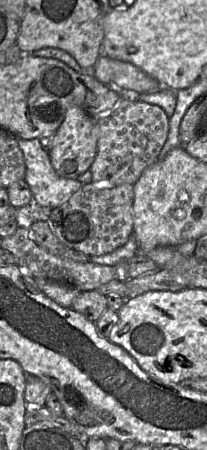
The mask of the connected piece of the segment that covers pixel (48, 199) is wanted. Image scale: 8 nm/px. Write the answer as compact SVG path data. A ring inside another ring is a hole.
M39 138L19 139L18 145L26 165L24 181L29 185L36 204L56 208L83 186L77 179L64 178L54 170L49 153L42 147Z

